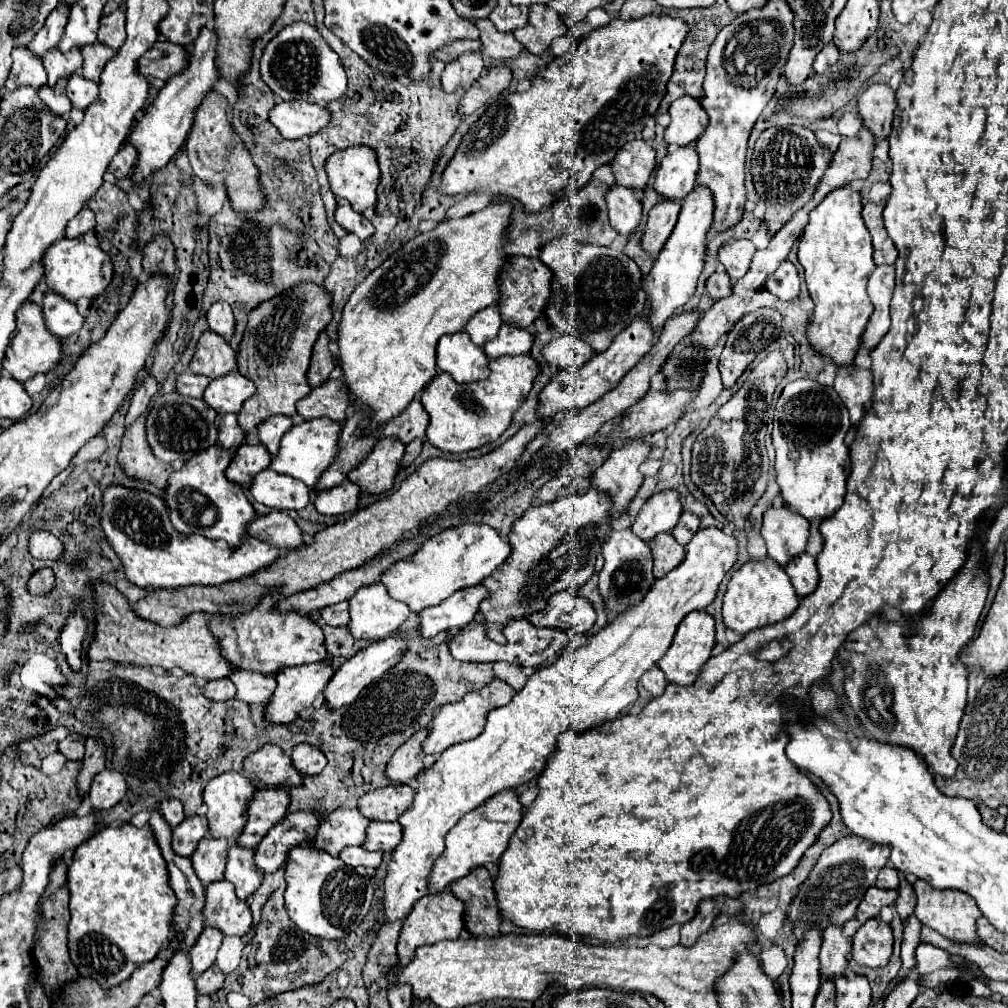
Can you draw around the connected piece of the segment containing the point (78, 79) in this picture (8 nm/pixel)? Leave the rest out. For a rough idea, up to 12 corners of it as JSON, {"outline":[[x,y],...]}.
{"outline":[[70,76],[68,98],[84,112],[98,98],[98,84]]}

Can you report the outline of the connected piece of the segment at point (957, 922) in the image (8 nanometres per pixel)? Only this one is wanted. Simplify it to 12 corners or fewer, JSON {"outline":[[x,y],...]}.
{"outline":[[916,880],[914,912],[952,942],[982,942],[976,902]]}

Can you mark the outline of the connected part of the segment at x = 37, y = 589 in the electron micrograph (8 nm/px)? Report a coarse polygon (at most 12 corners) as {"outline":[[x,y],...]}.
{"outline":[[40,568],[28,580],[32,594],[46,594],[54,588],[52,568]]}

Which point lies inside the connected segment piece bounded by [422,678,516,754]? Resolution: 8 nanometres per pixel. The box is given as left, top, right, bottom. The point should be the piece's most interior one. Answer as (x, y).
(463, 720)

